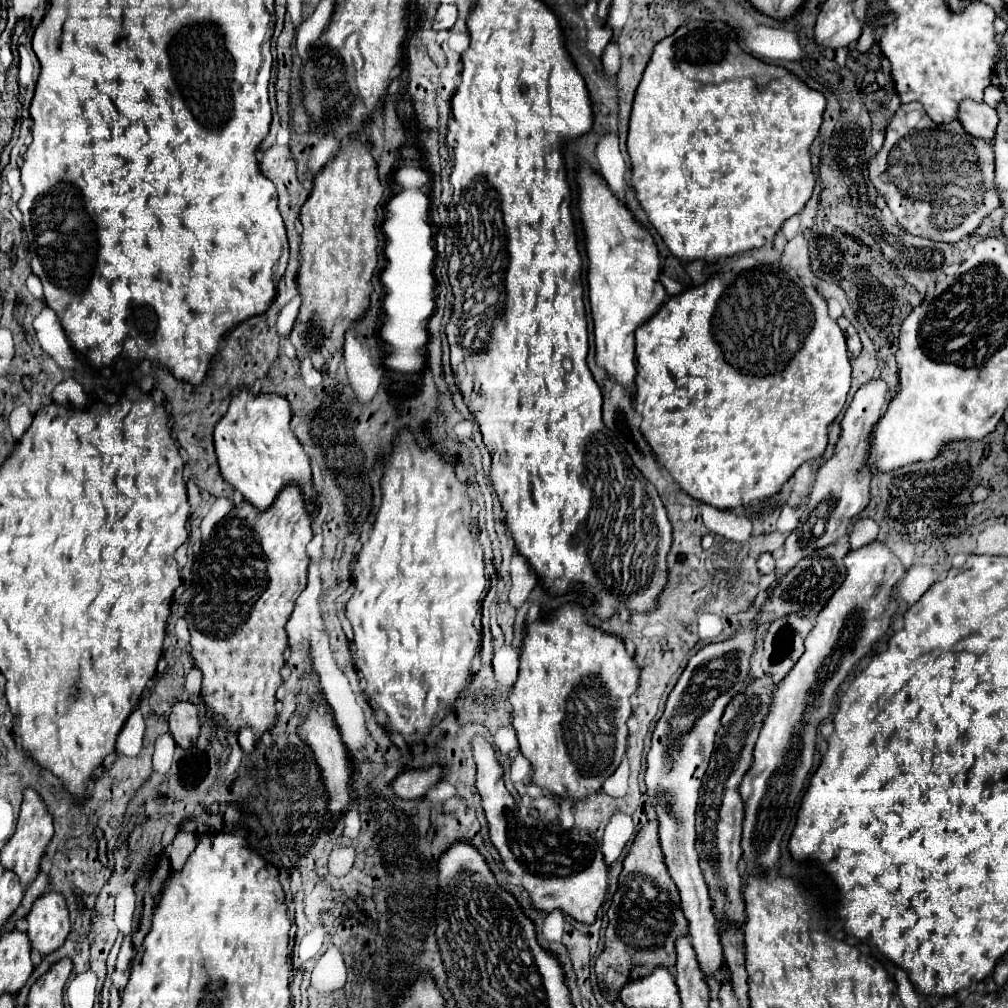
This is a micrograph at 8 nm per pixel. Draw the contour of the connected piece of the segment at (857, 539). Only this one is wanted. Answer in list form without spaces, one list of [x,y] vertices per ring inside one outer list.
[[[856,519],[850,531],[850,547],[860,549],[862,545],[874,541],[878,537],[878,525],[872,519]]]

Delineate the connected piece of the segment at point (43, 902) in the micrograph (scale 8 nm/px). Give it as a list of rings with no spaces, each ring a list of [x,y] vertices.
[[[54,889],[34,901],[26,919],[32,949],[40,951],[42,955],[58,949],[70,933],[66,899],[62,899],[62,893]]]

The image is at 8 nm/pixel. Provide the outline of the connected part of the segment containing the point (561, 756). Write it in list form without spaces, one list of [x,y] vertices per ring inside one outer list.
[[[566,603],[542,625],[528,623],[518,679],[510,691],[520,751],[534,767],[534,783],[558,797],[584,799],[598,791],[626,753],[626,721],[640,667],[620,637],[590,625],[580,603]]]

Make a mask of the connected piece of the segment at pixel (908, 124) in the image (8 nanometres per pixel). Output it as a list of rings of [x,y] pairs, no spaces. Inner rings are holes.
[[[908,103],[908,105],[900,105],[900,109],[892,115],[888,127],[886,127],[886,141],[884,147],[870,159],[870,179],[874,183],[874,187],[878,189],[878,193],[886,199],[888,209],[894,213],[894,217],[898,219],[898,223],[904,227],[904,231],[908,231],[910,235],[918,235],[918,237],[926,237],[932,241],[942,241],[942,243],[958,243],[962,239],[968,239],[974,235],[974,231],[982,225],[982,221],[996,209],[1000,207],[1000,195],[998,189],[994,187],[994,153],[992,153],[992,145],[982,141],[982,139],[974,139],[972,135],[966,135],[966,129],[960,125],[960,121],[950,121],[950,123],[934,123],[924,107],[920,103]]]

